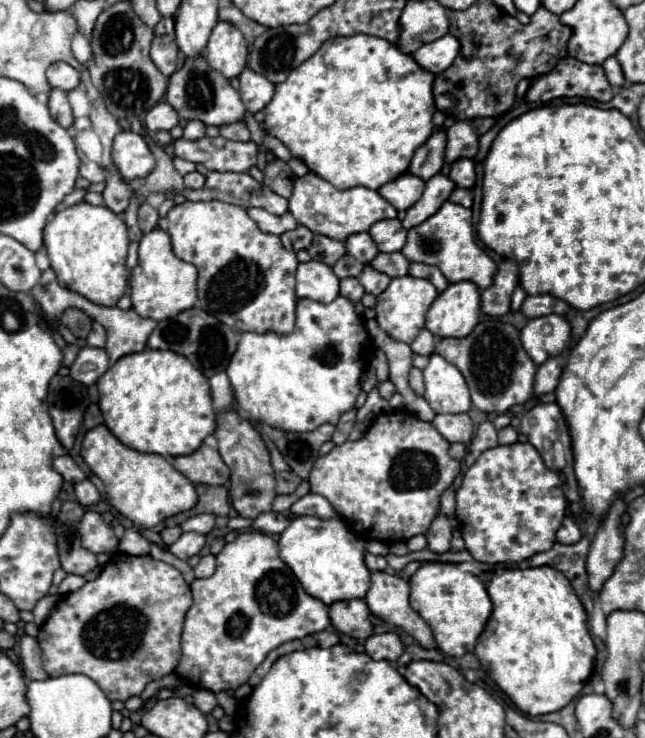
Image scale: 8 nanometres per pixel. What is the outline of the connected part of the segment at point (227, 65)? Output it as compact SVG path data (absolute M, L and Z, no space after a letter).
M218 21L206 45L206 61L226 79L238 77L248 65L248 45L242 33L224 21Z

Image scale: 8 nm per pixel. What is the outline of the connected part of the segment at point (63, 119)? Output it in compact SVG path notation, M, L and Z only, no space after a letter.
M52 89L50 91L50 101L48 101L48 107L50 107L50 113L52 113L52 119L56 123L60 123L62 127L70 127L74 123L74 117L72 117L72 109L70 109L70 103L68 103L68 95L60 89Z

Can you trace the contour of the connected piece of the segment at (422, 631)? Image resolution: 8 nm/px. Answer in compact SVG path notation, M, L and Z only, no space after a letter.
M376 571L376 573L372 573L372 587L370 587L370 591L366 593L364 601L366 601L368 609L370 609L376 617L380 617L382 621L394 623L396 627L404 629L404 631L410 633L420 645L428 645L428 643L432 643L432 631L430 631L430 627L424 623L424 619L410 607L408 595L410 595L410 583L408 583L408 581L404 581L402 577L398 577L398 575L394 575L394 573Z

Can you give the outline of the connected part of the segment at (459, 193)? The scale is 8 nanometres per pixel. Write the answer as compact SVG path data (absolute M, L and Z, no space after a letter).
M456 187L450 195L450 201L452 203L458 203L458 205L464 205L464 207L472 207L472 193L468 189L460 189Z

